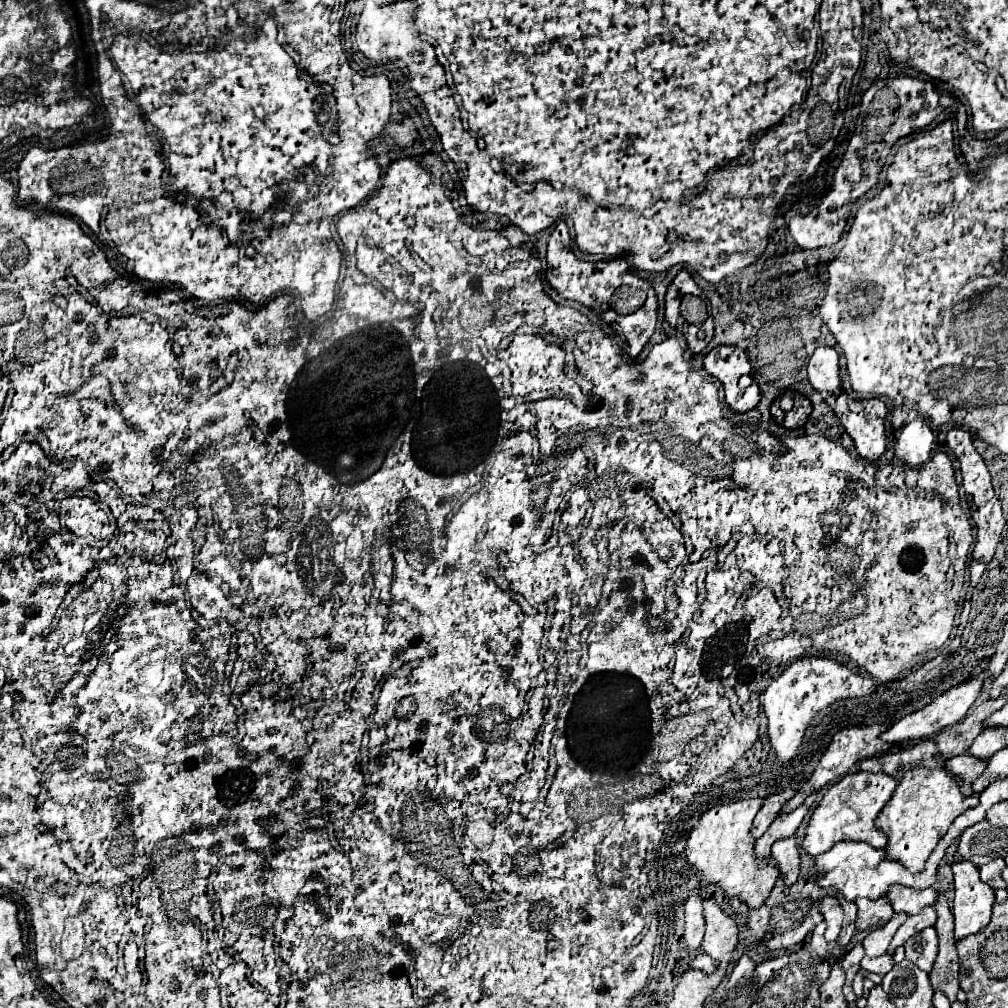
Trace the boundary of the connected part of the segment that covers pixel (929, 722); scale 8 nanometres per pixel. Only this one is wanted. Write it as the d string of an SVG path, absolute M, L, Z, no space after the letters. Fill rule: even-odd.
M970 679L970 681L964 681L952 689L948 689L946 693L942 693L940 697L936 697L932 703L928 703L926 707L922 707L920 711L914 711L906 717L902 717L898 723L894 723L888 731L884 731L880 737L888 743L902 743L902 741L916 741L916 739L924 739L924 737L932 737L936 733L940 733L944 727L948 725L954 725L958 723L966 713L968 709L974 705L976 697L980 695L982 691L982 681L980 679Z

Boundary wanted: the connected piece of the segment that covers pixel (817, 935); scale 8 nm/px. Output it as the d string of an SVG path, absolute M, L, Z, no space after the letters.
M824 921L818 923L816 929L814 929L814 933L812 933L812 939L810 939L810 945L812 945L812 949L818 953L820 959L824 959L824 957L828 955L828 951L826 951L828 943L826 943L826 939L824 939L824 929L826 929L826 923L824 923Z

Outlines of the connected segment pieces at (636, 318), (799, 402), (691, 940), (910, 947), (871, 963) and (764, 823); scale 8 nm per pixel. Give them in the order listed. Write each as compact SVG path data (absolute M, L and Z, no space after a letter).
M644 283L644 291L646 291L646 303L638 311L616 317L616 323L620 325L626 345L628 345L626 351L632 359L636 359L642 353L642 349L650 341L650 337L656 329L656 321L658 321L658 297L648 283Z
M794 395L794 407L788 413L784 413L780 409L778 399L774 401L774 405L772 405L770 411L772 411L772 417L780 425L784 425L786 429L798 429L798 427L802 427L808 421L808 417L812 413L812 403L806 397L802 397L802 395Z
M696 891L686 899L686 943L690 949L698 949L704 939L704 915L702 915L702 895Z
M926 927L924 931L912 935L906 943L906 959L914 961L920 969L924 969L926 973L932 969L934 959L938 955L938 937L936 937L936 929L934 927Z
M888 953L874 957L874 959L870 959L868 956L862 959L862 968L865 970L890 970L893 965L892 957Z
M784 789L784 791L774 793L774 795L770 795L770 797L766 799L766 803L762 805L762 811L758 811L758 815L756 815L756 819L754 819L754 825L752 825L752 837L754 837L754 839L758 839L758 837L770 827L770 823L776 819L778 811L782 809L782 805L784 805L794 793L796 793L794 789Z

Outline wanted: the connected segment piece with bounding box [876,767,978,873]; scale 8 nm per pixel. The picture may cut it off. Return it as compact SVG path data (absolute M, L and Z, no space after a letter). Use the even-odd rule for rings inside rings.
M916 767L904 773L902 781L898 783L900 787L876 817L876 827L888 835L888 859L900 861L912 873L924 869L926 859L954 819L962 815L962 811L978 805L978 797L966 797L960 793L960 783L960 777L946 769Z

